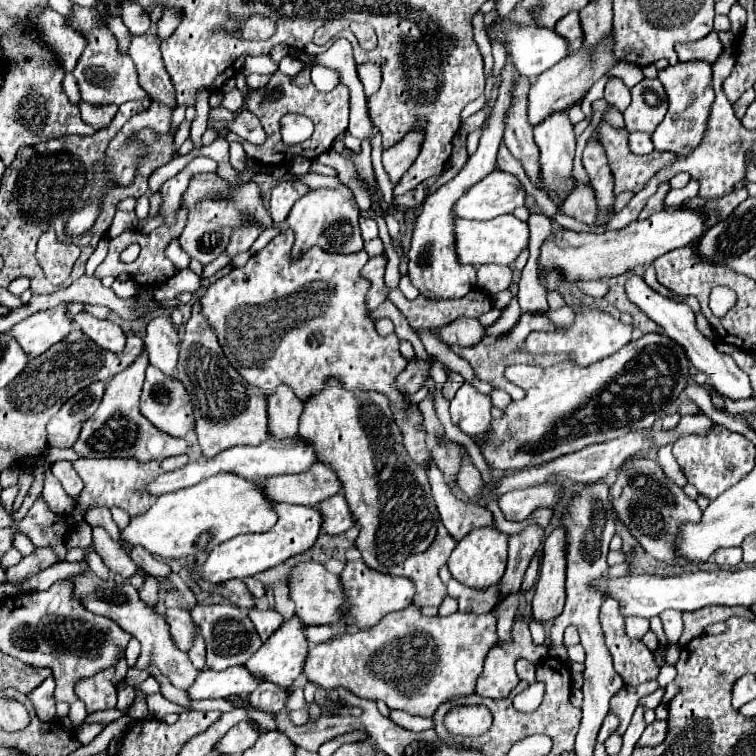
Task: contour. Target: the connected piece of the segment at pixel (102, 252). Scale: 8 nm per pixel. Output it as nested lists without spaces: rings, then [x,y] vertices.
[[[102,238],[85,266],[85,275],[93,276],[97,266],[101,264],[108,252],[109,238]]]

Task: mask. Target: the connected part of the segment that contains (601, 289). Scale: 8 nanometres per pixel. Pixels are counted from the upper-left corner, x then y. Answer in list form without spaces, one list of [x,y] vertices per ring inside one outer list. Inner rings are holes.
[[[597,280],[597,282],[575,282],[585,294],[593,296],[593,298],[603,298],[609,292],[609,284],[607,280]]]

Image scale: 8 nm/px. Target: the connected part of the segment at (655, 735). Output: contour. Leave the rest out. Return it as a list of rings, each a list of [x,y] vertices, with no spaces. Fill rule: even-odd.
[[[655,720],[653,724],[649,724],[643,732],[643,736],[639,738],[637,746],[657,746],[661,744],[661,740],[665,740],[665,732],[667,732],[667,720]]]

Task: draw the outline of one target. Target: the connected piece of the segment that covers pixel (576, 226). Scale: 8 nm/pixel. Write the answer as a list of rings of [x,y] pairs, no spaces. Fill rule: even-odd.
[[[557,212],[554,216],[555,221],[563,228],[575,232],[584,232],[584,223],[577,222],[575,219],[570,218],[562,213]]]

